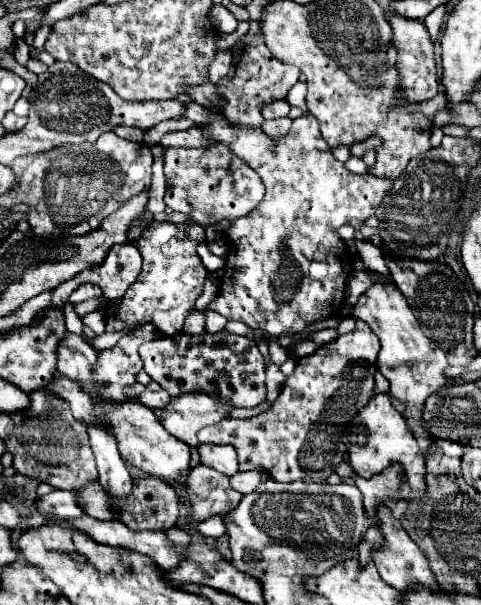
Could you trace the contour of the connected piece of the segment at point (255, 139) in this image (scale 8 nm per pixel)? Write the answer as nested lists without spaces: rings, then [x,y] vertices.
[[[217,108],[211,110],[213,118],[209,126],[203,126],[205,136],[215,142],[229,144],[229,148],[233,148],[233,152],[237,152],[237,156],[241,156],[261,176],[265,184],[265,198],[247,216],[231,222],[233,226],[227,230],[227,240],[231,248],[225,260],[225,274],[219,284],[219,294],[205,310],[189,310],[181,332],[203,334],[205,312],[209,310],[223,314],[227,320],[239,320],[249,324],[251,328],[263,328],[273,336],[303,332],[307,326],[319,320],[327,320],[343,308],[343,288],[347,276],[353,270],[353,262],[351,256],[347,256],[345,242],[341,240],[337,230],[343,224],[355,226],[371,218],[383,196],[391,191],[393,180],[377,178],[369,172],[359,176],[345,170],[345,166],[333,158],[331,148],[321,136],[319,122],[313,114],[305,114],[293,120],[289,134],[275,146],[275,142],[263,130],[249,126],[233,126],[225,116],[221,116]]]

